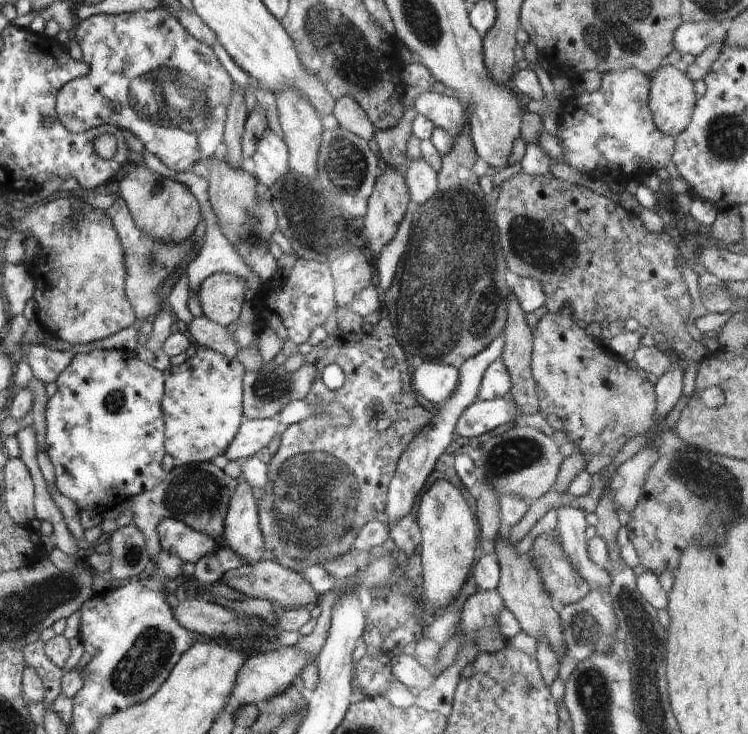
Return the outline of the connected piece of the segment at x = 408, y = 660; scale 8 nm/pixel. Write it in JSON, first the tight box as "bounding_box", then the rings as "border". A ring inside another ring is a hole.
{"bounding_box":[391,653,434,689],"border":[[[404,653],[392,659],[391,674],[395,680],[398,680],[408,689],[427,689],[434,682],[434,677],[426,669],[412,658],[412,656],[407,656]]]}

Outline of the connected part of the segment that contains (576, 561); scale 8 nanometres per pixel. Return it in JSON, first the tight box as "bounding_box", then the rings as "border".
{"bounding_box":[556,506,610,594],"border":[[[560,506],[556,510],[556,528],[560,531],[561,546],[566,556],[588,585],[596,584],[604,594],[607,594],[610,589],[610,574],[594,564],[586,552],[586,513],[568,506]]]}

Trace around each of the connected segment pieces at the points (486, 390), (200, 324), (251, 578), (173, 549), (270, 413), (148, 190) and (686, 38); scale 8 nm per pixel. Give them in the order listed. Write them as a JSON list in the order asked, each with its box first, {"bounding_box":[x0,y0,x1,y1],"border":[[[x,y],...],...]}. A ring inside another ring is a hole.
[{"bounding_box":[477,358,511,401],"border":[[[496,358],[488,364],[477,396],[482,401],[500,399],[509,393],[511,389],[511,379],[504,365],[503,358]]]},{"bounding_box":[187,316,239,358],"border":[[[200,316],[188,324],[187,334],[197,345],[226,354],[227,358],[236,358],[239,349],[228,326],[221,326]]]},{"bounding_box":[220,560,320,608],"border":[[[261,560],[252,565],[244,563],[240,568],[227,571],[220,581],[241,594],[278,602],[284,608],[316,606],[320,598],[320,595],[316,594],[316,590],[302,578],[300,573],[283,568],[277,561]]]},{"bounding_box":[157,518,217,564],"border":[[[164,518],[157,524],[162,550],[178,556],[182,562],[196,564],[202,557],[216,550],[217,542],[202,532],[190,529],[184,522]]]},{"bounding_box":[243,360,316,419],"border":[[[274,360],[262,362],[258,372],[245,372],[243,377],[243,414],[244,419],[272,419],[292,401],[305,399],[316,378],[316,366],[306,362],[294,372],[286,372]]]},{"bounding_box":[120,166,202,242],"border":[[[137,166],[120,181],[120,195],[126,202],[136,226],[150,238],[162,242],[185,242],[194,237],[196,226],[202,220],[201,209],[196,196],[181,183],[169,177],[162,177],[145,166]]]},{"bounding_box":[672,21,731,56],"border":[[[731,21],[726,22],[683,22],[672,34],[672,46],[681,55],[698,56],[710,44],[719,44],[726,39]]]}]

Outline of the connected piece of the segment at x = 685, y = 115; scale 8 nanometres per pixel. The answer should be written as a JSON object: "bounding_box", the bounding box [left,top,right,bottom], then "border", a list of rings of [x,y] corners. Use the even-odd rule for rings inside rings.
{"bounding_box":[648,65,696,137],"border":[[[667,65],[659,68],[651,80],[648,94],[648,108],[650,108],[656,130],[672,137],[684,132],[690,123],[696,102],[693,82],[685,74],[683,66]]]}

